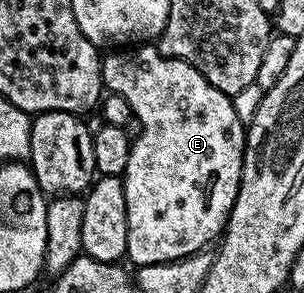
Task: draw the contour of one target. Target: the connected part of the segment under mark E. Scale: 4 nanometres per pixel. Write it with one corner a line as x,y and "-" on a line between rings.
142,43
136,47
121,47
116,51
109,51
101,59
101,83
108,92
123,95
131,107
133,115
142,123
142,134
131,142
127,167
123,174
125,182
125,202
127,203
127,247
125,248
128,260
133,260
134,266
150,265
151,263
167,263
189,257
193,253
200,253
209,244
216,242
225,232
225,224
229,221
229,213
239,191
241,182
241,168
245,162
245,135
246,126
241,125
241,117
233,106
234,98
230,94
219,91
191,63
180,61
178,57
165,57
160,48
149,43

